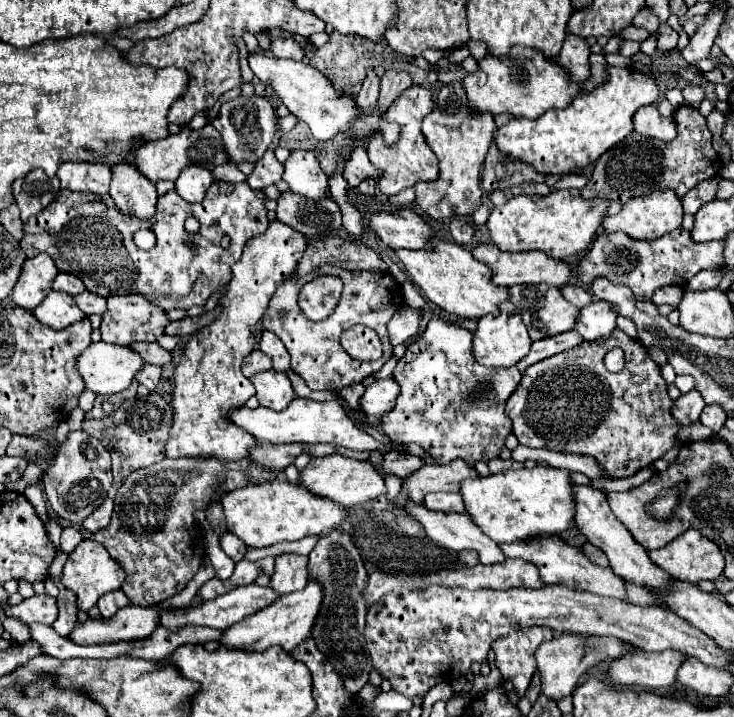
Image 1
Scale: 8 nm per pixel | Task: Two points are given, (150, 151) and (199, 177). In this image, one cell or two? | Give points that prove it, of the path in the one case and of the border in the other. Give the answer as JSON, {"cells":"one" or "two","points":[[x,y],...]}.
{"cells":"two","points":[[174,183],[187,166],[202,166],[211,171]]}

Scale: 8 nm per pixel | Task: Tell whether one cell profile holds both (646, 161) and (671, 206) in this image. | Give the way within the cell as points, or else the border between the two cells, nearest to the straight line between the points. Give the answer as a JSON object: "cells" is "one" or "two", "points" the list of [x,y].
{"cells":"two","points":[[623,205],[625,205],[631,198],[663,190],[674,190],[674,193],[677,194],[677,196],[681,199]]}

